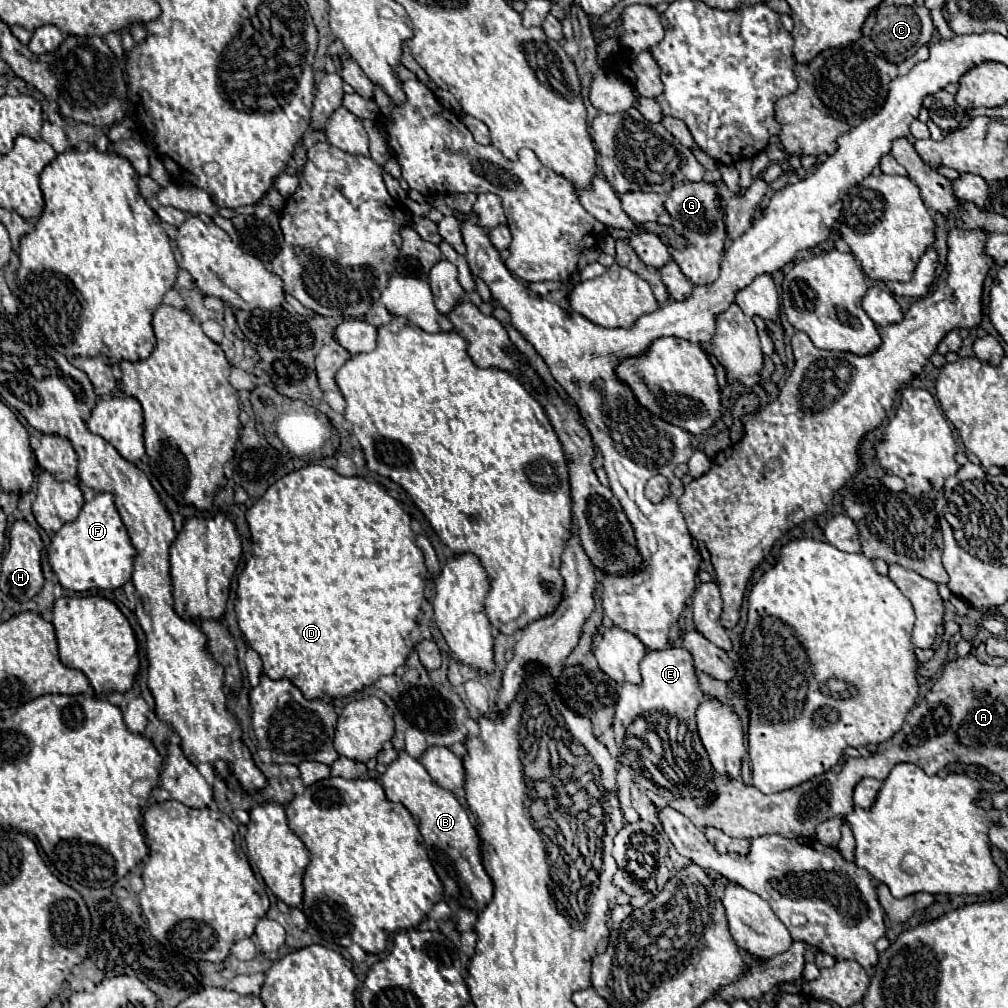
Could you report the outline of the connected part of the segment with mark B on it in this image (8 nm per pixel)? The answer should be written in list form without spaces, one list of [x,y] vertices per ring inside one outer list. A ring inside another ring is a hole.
[[[404,749],[398,751],[398,757],[386,767],[380,781],[384,785],[386,797],[394,803],[402,803],[412,813],[422,833],[434,871],[444,883],[446,901],[458,915],[458,931],[472,931],[478,915],[490,903],[494,887],[482,865],[482,839],[478,837],[476,827],[470,823],[466,809],[450,791],[442,789],[430,779],[420,759],[410,757]]]

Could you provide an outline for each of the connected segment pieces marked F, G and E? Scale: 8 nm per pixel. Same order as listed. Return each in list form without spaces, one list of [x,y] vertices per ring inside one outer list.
[[[96,493],[96,497],[80,509],[80,517],[66,523],[52,539],[48,549],[48,561],[58,575],[64,589],[88,591],[88,589],[118,589],[132,577],[136,549],[128,537],[128,531],[120,519],[110,493]]]
[[[684,181],[682,185],[676,185],[666,195],[666,201],[664,201],[666,211],[672,217],[672,227],[690,243],[682,251],[674,251],[672,259],[678,263],[682,273],[694,285],[714,283],[720,273],[720,261],[722,261],[722,251],[724,251],[724,241],[726,241],[726,225],[724,225],[724,215],[718,209],[720,207],[718,195],[720,193],[714,183]]]
[[[672,647],[658,653],[648,651],[640,663],[640,673],[644,675],[644,685],[622,685],[620,689],[620,697],[616,703],[616,717],[622,721],[622,725],[626,727],[636,717],[644,717],[644,715],[660,711],[660,713],[666,713],[684,721],[688,731],[694,735],[694,741],[698,741],[694,711],[704,699],[704,693],[698,687],[698,677],[696,677],[692,655],[684,647]]]

